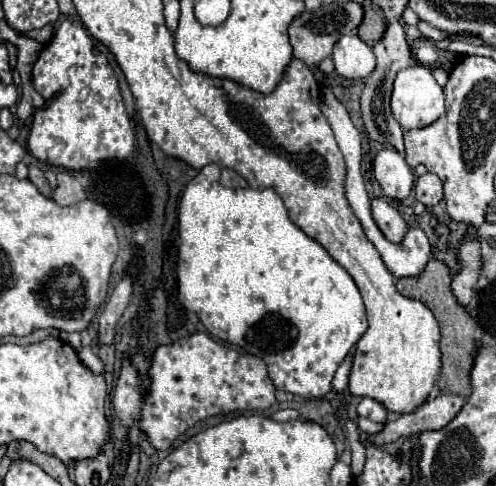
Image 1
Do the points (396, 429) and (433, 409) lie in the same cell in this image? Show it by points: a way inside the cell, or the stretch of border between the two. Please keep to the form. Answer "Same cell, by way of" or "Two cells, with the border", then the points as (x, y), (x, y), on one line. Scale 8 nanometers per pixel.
Same cell, by way of (415, 420)

